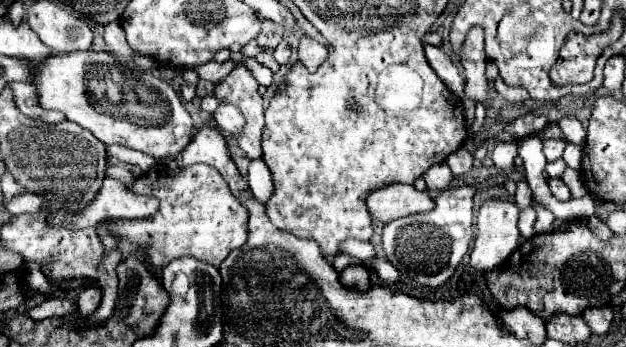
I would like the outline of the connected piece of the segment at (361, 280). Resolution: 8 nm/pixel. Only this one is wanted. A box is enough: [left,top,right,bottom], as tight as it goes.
[341,264,371,292]

